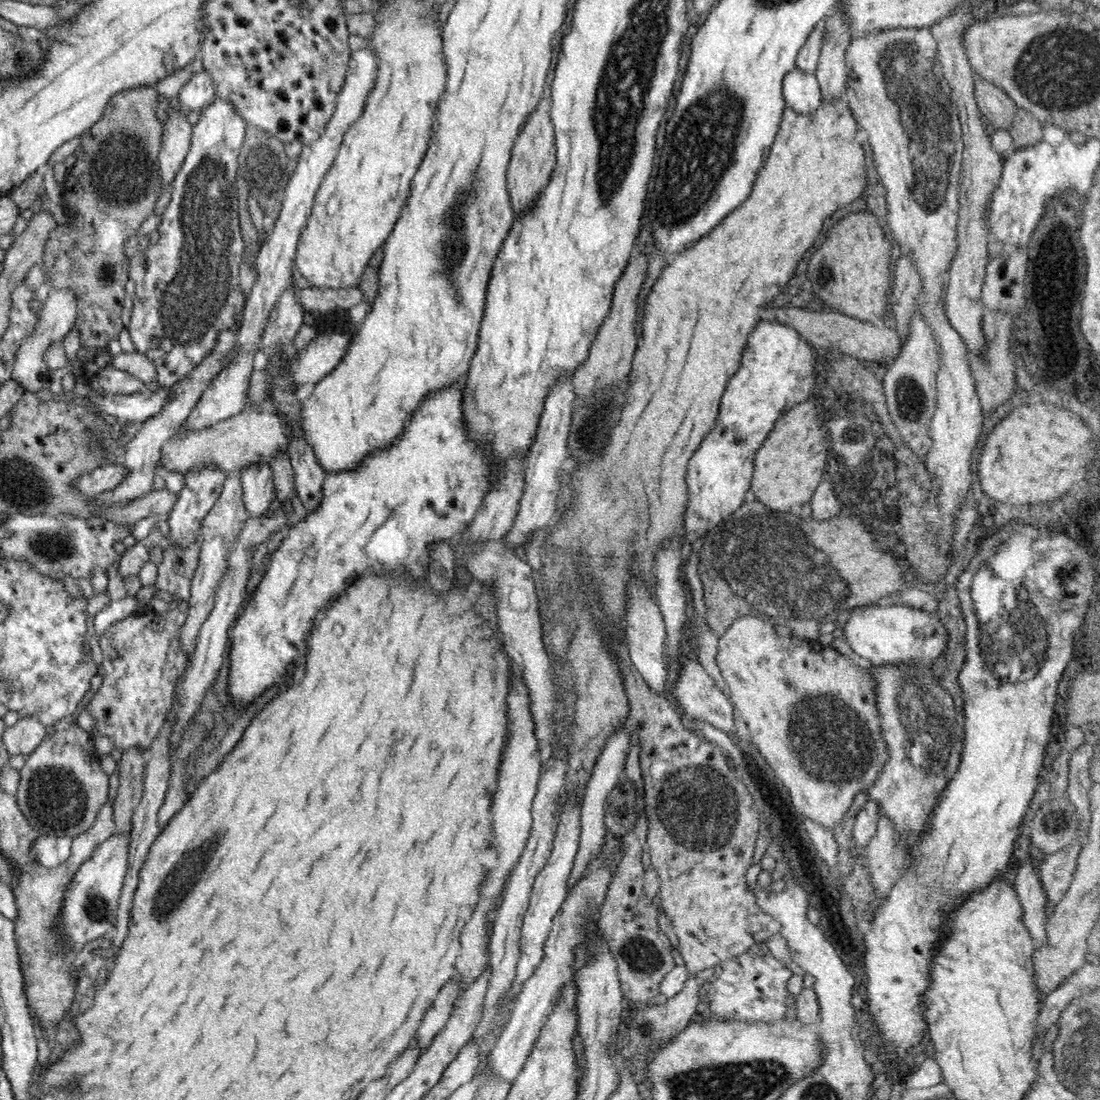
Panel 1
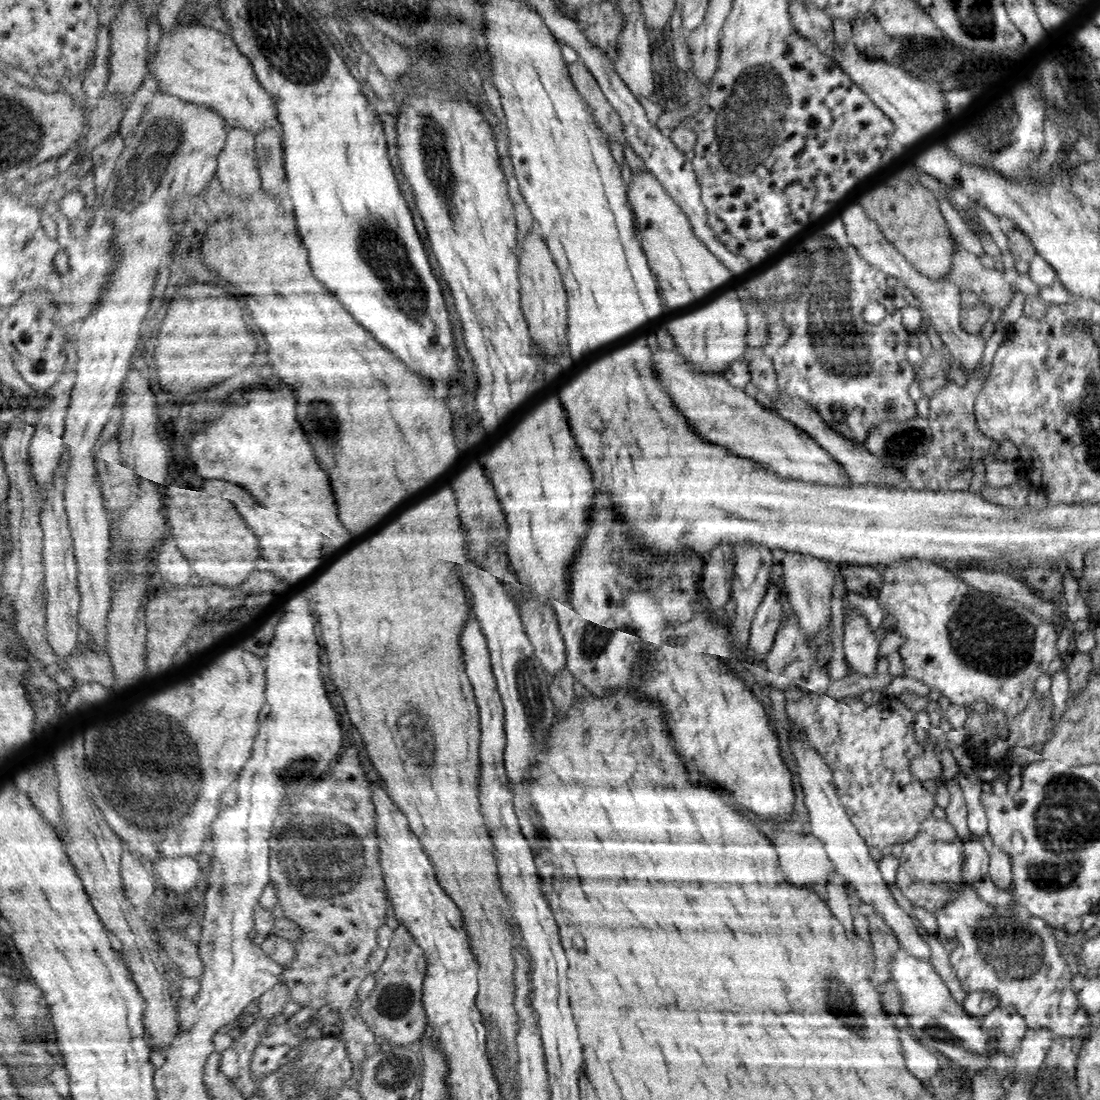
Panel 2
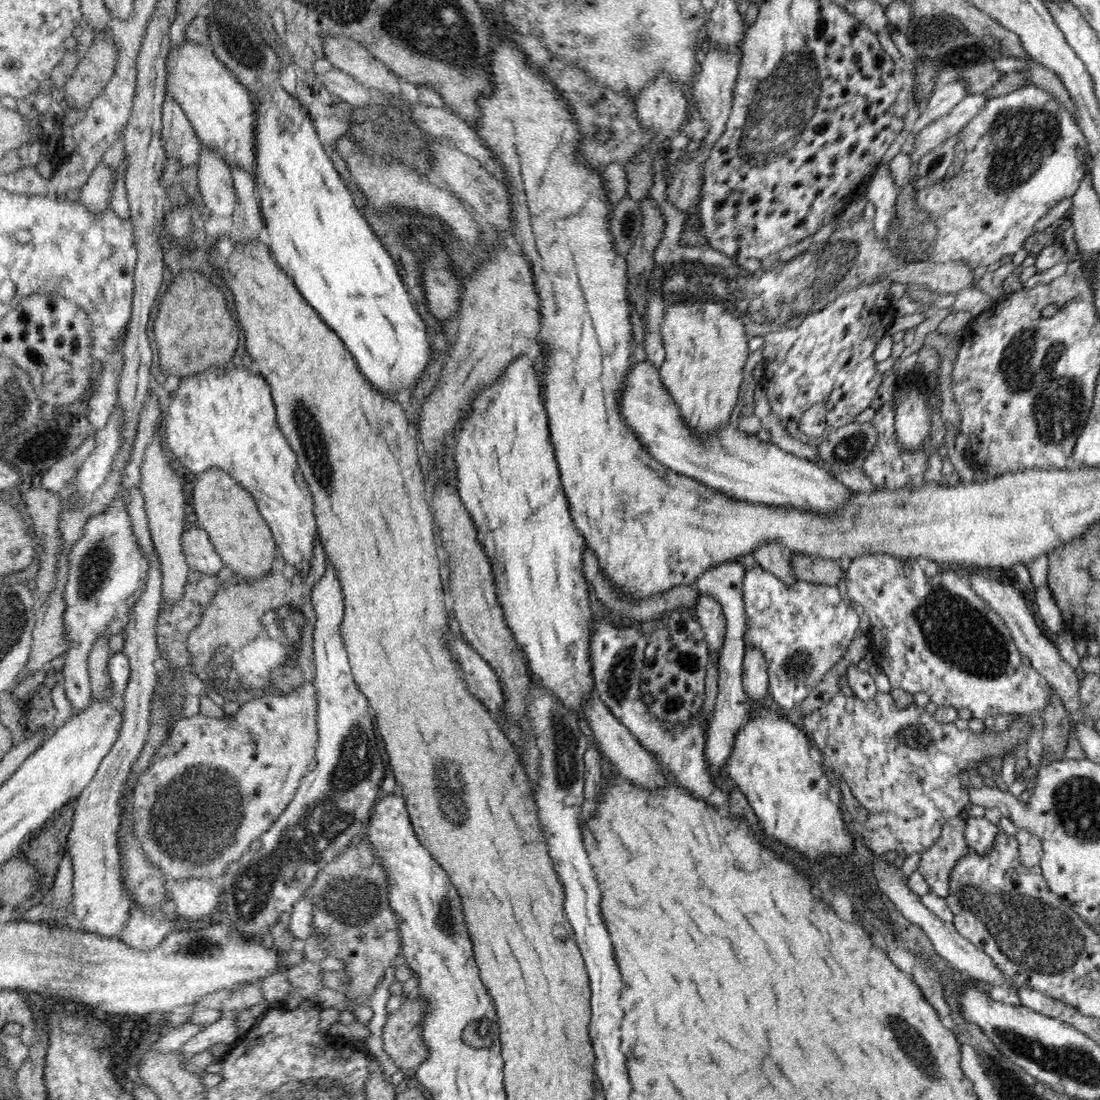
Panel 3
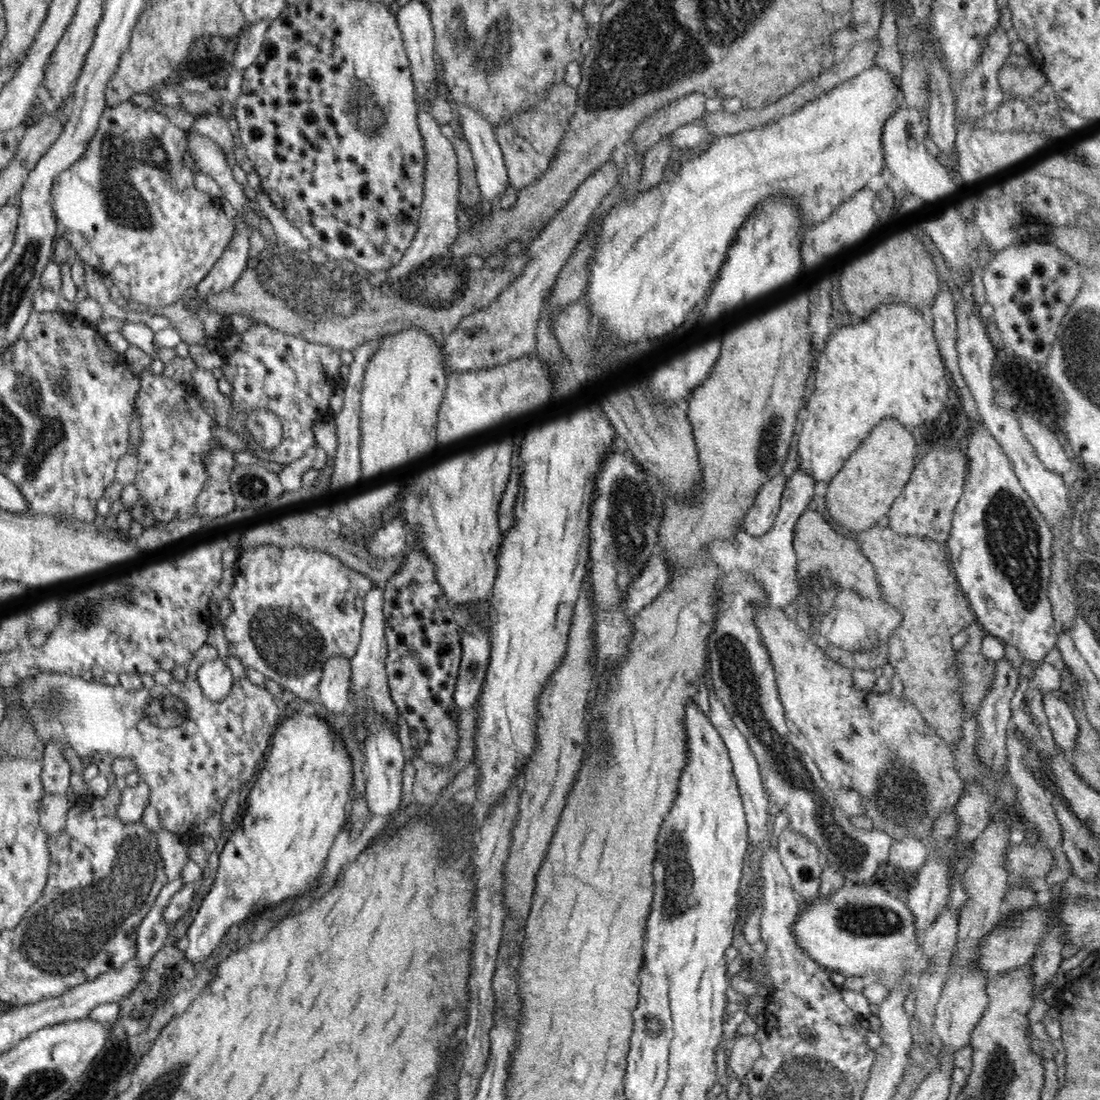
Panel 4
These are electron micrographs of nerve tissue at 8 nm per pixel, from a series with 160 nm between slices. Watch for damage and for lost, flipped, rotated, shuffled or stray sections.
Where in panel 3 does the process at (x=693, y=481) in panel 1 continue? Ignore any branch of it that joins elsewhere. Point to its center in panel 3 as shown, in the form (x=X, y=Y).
(x=225, y=419)

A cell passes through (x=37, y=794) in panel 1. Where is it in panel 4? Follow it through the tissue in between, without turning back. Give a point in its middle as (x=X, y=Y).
(x=174, y=852)

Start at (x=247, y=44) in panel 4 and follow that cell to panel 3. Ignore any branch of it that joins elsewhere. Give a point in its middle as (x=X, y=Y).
(x=874, y=16)

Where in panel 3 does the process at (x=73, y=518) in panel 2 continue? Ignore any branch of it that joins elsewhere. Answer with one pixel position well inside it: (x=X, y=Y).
(x=91, y=842)

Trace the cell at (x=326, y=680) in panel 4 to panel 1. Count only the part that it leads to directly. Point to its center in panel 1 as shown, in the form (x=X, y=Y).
(x=258, y=498)

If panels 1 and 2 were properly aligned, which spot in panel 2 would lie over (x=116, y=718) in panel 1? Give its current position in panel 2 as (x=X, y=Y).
(x=885, y=804)

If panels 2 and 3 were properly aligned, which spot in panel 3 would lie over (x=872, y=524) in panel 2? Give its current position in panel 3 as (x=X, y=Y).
(x=839, y=524)

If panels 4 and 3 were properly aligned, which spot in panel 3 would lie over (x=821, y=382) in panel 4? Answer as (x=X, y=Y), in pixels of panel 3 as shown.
(x=272, y=414)

